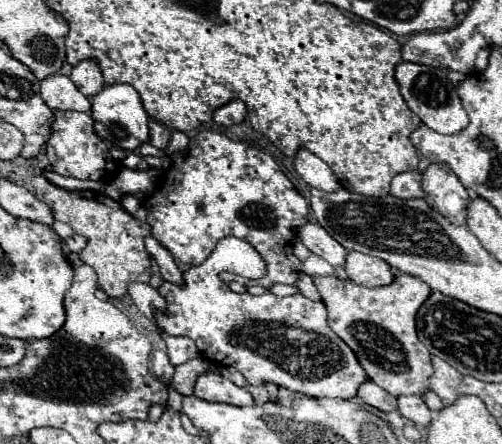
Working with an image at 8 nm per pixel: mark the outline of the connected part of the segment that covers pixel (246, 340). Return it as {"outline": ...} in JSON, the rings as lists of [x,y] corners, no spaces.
{"outline":[[[218,241],[214,253],[200,263],[184,271],[182,283],[162,283],[162,297],[168,303],[168,313],[158,311],[154,315],[156,325],[168,335],[190,337],[198,351],[204,353],[208,361],[218,365],[236,367],[250,385],[274,383],[286,387],[294,393],[304,393],[308,397],[340,397],[350,399],[356,395],[356,389],[366,381],[364,369],[358,365],[352,349],[328,327],[326,307],[322,301],[312,301],[300,293],[290,297],[276,297],[270,291],[264,295],[238,295],[224,281],[218,279],[222,271],[222,241]]]}

